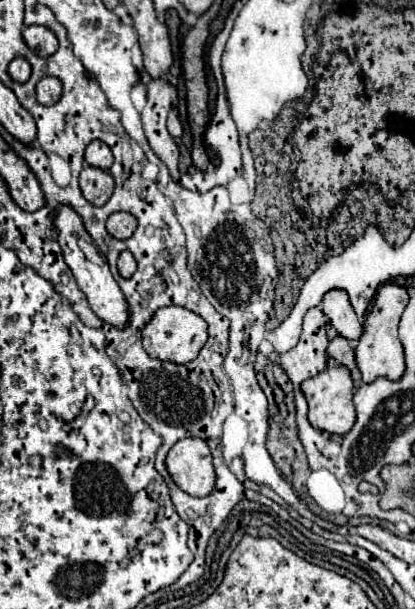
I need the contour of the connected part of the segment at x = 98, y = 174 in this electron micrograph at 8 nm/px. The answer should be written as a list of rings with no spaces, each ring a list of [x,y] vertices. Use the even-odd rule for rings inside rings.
[[[85,167],[81,171],[81,177],[79,177],[79,185],[81,185],[81,191],[83,191],[83,197],[101,207],[107,203],[107,199],[111,197],[113,193],[113,177],[107,173],[107,171],[101,171],[101,169],[95,169],[95,167]]]

